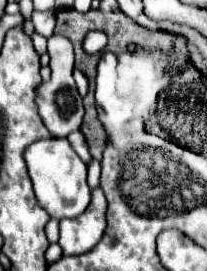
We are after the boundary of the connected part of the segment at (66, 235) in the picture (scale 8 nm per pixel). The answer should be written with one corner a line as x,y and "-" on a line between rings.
100,187
92,189
92,201
86,211
74,219
60,221
60,245
64,255
80,255
90,251
106,229
106,197

